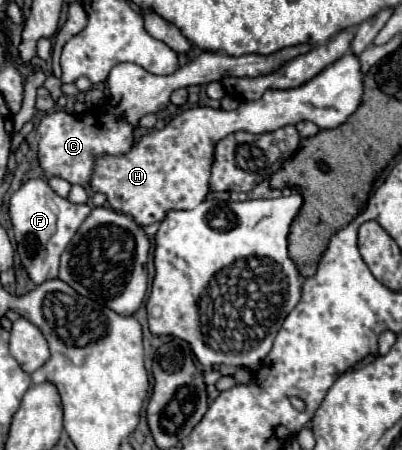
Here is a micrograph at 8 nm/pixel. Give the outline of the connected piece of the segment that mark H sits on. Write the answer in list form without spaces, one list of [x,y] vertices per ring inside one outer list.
[[[349,50],[299,88],[267,90],[259,100],[243,102],[231,112],[215,108],[189,108],[173,118],[163,130],[141,136],[129,152],[95,156],[91,188],[93,192],[103,192],[113,210],[133,216],[139,226],[161,222],[169,210],[191,210],[205,200],[217,140],[239,130],[251,134],[273,132],[301,120],[311,120],[319,128],[337,128],[357,110],[361,96],[361,62],[359,56]]]

